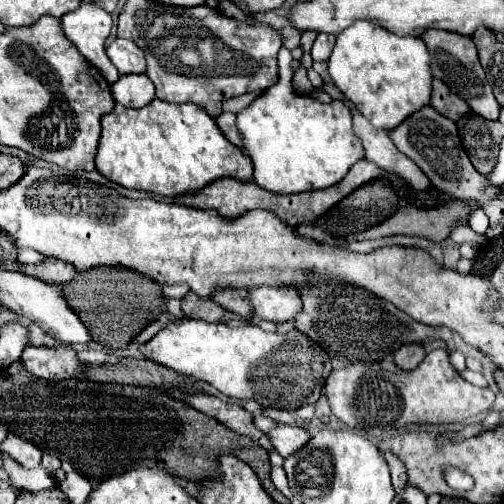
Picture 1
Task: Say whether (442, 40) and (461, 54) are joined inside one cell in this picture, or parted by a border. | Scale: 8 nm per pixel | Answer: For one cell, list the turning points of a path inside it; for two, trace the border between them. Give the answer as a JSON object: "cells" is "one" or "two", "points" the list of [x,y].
{"cells":"one","points":[[452,49]]}

